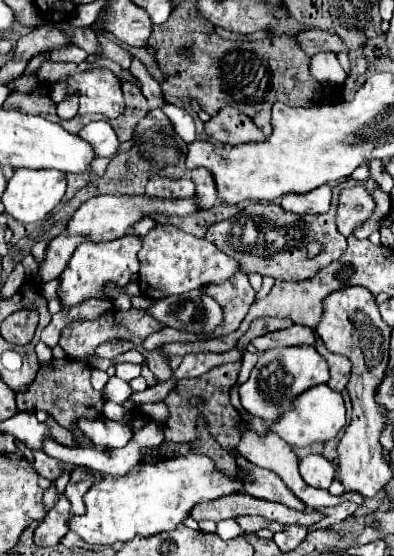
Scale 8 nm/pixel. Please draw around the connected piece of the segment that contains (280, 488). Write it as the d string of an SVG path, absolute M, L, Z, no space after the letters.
M237 455L235 461L237 461L237 467L243 467L245 471L249 471L247 475L253 475L251 483L247 483L249 495L269 499L269 501L281 501L287 507L295 507L297 511L305 511L303 503L299 503L299 499L289 491L289 487L275 473L255 467L253 463L247 463L245 459L241 459L241 455Z

